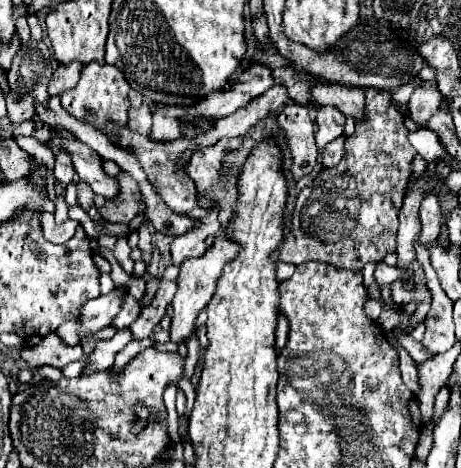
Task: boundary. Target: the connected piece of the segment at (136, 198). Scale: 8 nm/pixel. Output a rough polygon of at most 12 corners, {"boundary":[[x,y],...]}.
{"boundary":[[119,172],[115,180],[119,194],[107,200],[99,214],[115,224],[129,224],[147,206],[139,184],[127,172]]}

